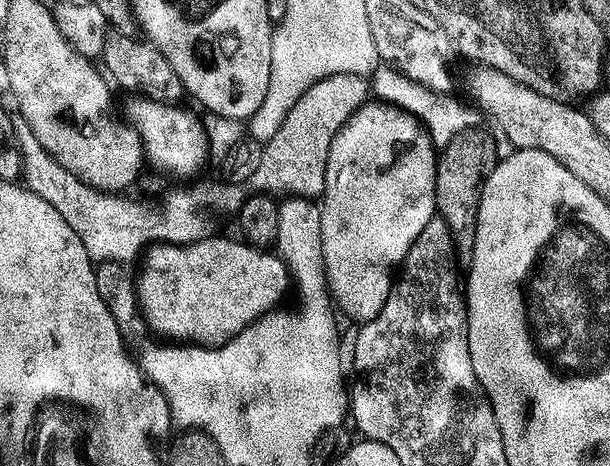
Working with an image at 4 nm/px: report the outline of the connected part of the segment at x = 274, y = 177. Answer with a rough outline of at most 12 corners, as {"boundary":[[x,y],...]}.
{"boundary":[[327,76],[294,102],[251,187],[323,197],[330,142],[369,81]]}

